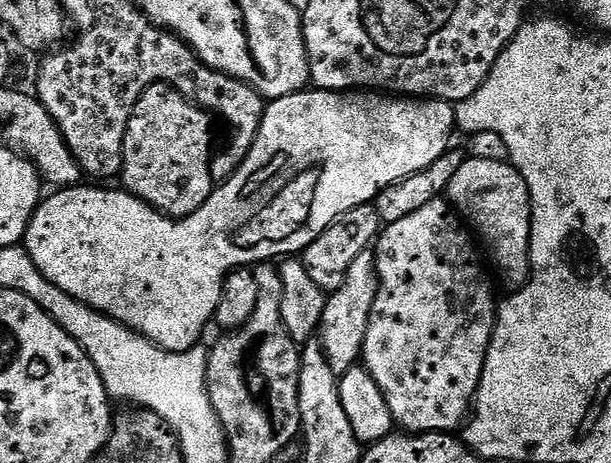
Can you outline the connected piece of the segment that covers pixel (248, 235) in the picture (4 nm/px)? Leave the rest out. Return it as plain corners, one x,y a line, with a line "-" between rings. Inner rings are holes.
303,90
293,92
287,96
279,96
271,99
265,105
262,113
260,128
248,154
242,160
241,166
234,169
225,180
215,187
214,193
190,216
175,218
167,216
147,204
139,196
118,188
82,188
83,186
71,186
58,188
45,197
39,203
37,210
32,214
28,222
28,230
24,237
26,253
32,258
32,262
41,272
50,279
60,290
64,290
69,296
96,309
103,316
111,320
125,324
134,329
139,336
146,337
159,348
166,352
186,352
199,343
202,331
218,315
218,303
222,297
222,291
226,285
226,278
236,268
243,266
257,266
263,262
273,261
275,258
286,258
291,254
301,254
306,247
327,228
333,220
338,219
348,210
352,210
361,204
369,204
378,193
382,192
389,184
402,180
405,176
416,174
432,162
436,162
451,147
450,131
455,131
454,122
455,105
448,100
435,100
433,98
403,98
398,94
383,94
378,90
346,90
341,92
327,92
325,90

